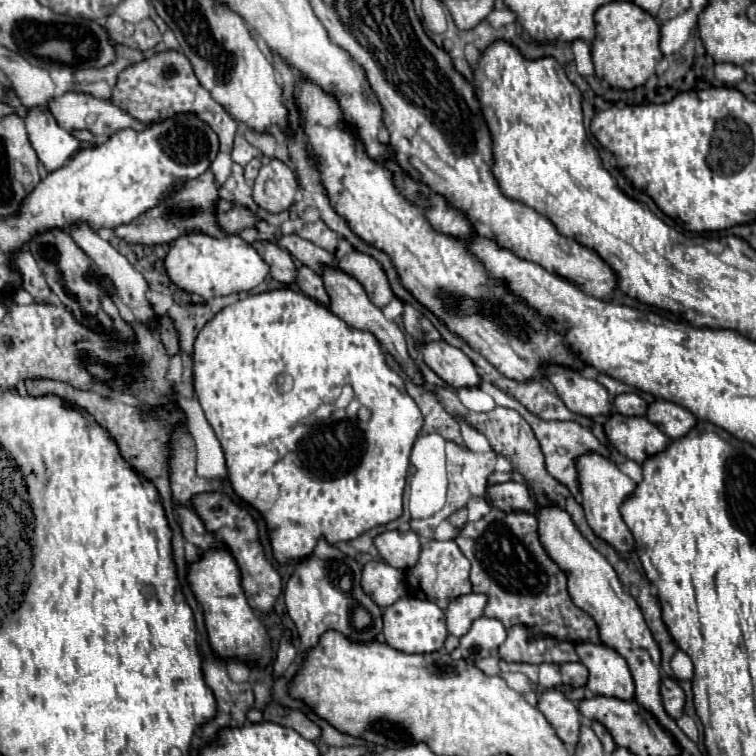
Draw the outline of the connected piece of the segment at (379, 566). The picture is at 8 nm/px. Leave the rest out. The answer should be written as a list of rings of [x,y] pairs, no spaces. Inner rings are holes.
[[[368,562],[362,570],[362,588],[380,608],[388,608],[398,598],[406,596],[404,572],[386,562]]]

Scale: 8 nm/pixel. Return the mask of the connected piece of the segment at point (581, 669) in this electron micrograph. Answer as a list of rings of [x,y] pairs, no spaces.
[[[580,662],[562,664],[562,666],[560,666],[560,674],[562,674],[562,682],[564,682],[566,686],[572,686],[572,688],[586,686],[588,670],[586,670],[586,666],[580,664]]]

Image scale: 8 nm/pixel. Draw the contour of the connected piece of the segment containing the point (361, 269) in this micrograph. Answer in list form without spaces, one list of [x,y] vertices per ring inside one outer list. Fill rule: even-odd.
[[[350,252],[338,262],[338,268],[342,272],[350,274],[352,278],[356,278],[364,286],[368,298],[378,308],[384,308],[394,298],[392,290],[388,286],[386,274],[382,272],[382,268],[378,266],[378,262],[372,256],[362,254],[362,252]]]

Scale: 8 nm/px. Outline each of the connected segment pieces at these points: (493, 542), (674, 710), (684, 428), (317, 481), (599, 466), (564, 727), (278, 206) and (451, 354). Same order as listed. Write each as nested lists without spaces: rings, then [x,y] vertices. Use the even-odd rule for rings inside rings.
[[[492,508],[478,522],[466,522],[462,526],[458,538],[454,538],[458,542],[458,548],[462,550],[462,554],[472,564],[472,570],[470,570],[472,590],[476,594],[488,596],[484,614],[498,618],[506,628],[524,624],[524,626],[532,628],[536,636],[554,636],[556,640],[566,640],[572,644],[578,644],[578,642],[600,644],[600,634],[598,634],[596,622],[592,620],[590,614],[580,610],[570,600],[568,590],[566,590],[566,574],[550,560],[550,556],[542,548],[542,544],[538,540],[536,524],[538,524],[536,518],[528,512],[504,512],[504,510]]]
[[[664,678],[662,684],[660,684],[660,694],[662,694],[664,710],[672,718],[678,718],[682,714],[682,710],[684,710],[684,692],[678,686],[678,682],[672,680],[672,678]]]
[[[664,400],[650,404],[646,418],[654,426],[658,426],[664,434],[668,434],[672,440],[682,438],[682,434],[688,434],[698,424],[692,412],[674,402],[664,402]]]
[[[286,288],[286,290],[272,290],[272,292],[262,292],[262,294],[250,294],[224,310],[220,310],[198,334],[196,344],[194,344],[194,392],[202,404],[202,410],[206,414],[206,420],[212,424],[216,438],[220,440],[224,454],[226,454],[226,464],[230,472],[230,484],[236,492],[238,498],[242,498],[246,504],[256,508],[264,522],[266,530],[270,536],[270,546],[272,554],[280,564],[286,562],[302,562],[302,558],[308,558],[314,552],[314,546],[318,540],[330,542],[330,546],[336,546],[338,542],[350,542],[364,532],[388,524],[392,520],[398,520],[402,516],[402,496],[404,496],[404,486],[406,486],[406,476],[408,476],[408,458],[412,452],[412,446],[424,426],[422,414],[416,408],[414,400],[406,394],[402,378],[392,372],[386,362],[384,362],[384,352],[378,344],[378,340],[370,332],[356,330],[348,326],[344,320],[340,320],[336,314],[332,314],[326,306],[306,298],[298,290]],[[344,386],[352,386],[354,398],[344,410],[336,410],[328,420],[318,420],[314,414],[322,404],[332,404]],[[360,408],[370,410],[370,420],[362,422],[358,418]]]
[[[600,454],[582,456],[578,460],[578,472],[580,472],[582,506],[584,506],[590,528],[594,530],[594,534],[598,534],[598,538],[602,538],[610,546],[614,546],[614,550],[618,550],[620,554],[630,554],[634,550],[634,538],[622,520],[620,506],[626,498],[630,498],[630,494],[634,494],[636,482],[630,480],[624,472],[620,472],[620,468],[616,466],[614,460],[604,458]]]
[[[550,688],[540,694],[538,710],[544,714],[548,724],[556,730],[558,738],[566,746],[576,746],[580,736],[580,712],[572,700],[558,688]]]
[[[270,160],[254,180],[254,202],[272,214],[280,214],[294,202],[296,190],[298,182],[294,172],[284,162]]]
[[[444,340],[418,346],[424,354],[424,362],[450,386],[450,388],[474,388],[482,378],[474,362],[458,348],[448,346]]]

